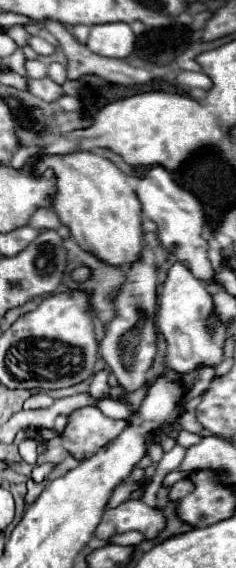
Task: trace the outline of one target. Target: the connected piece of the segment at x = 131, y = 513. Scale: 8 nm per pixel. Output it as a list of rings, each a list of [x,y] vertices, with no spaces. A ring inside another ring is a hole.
[[[140,498],[124,500],[116,508],[108,508],[98,524],[94,536],[110,538],[114,534],[122,534],[128,530],[138,530],[144,534],[144,540],[154,540],[166,528],[166,518],[162,510],[148,506]]]

